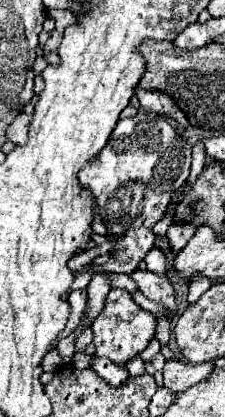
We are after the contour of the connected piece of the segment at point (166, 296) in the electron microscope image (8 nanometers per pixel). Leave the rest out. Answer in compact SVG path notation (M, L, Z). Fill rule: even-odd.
M135 269L129 277L135 281L135 285L139 287L139 291L147 299L153 299L153 301L161 303L171 313L175 313L175 309L177 309L175 291L173 291L171 283L165 277L159 277L155 273L151 273L151 271L141 271L141 269Z

